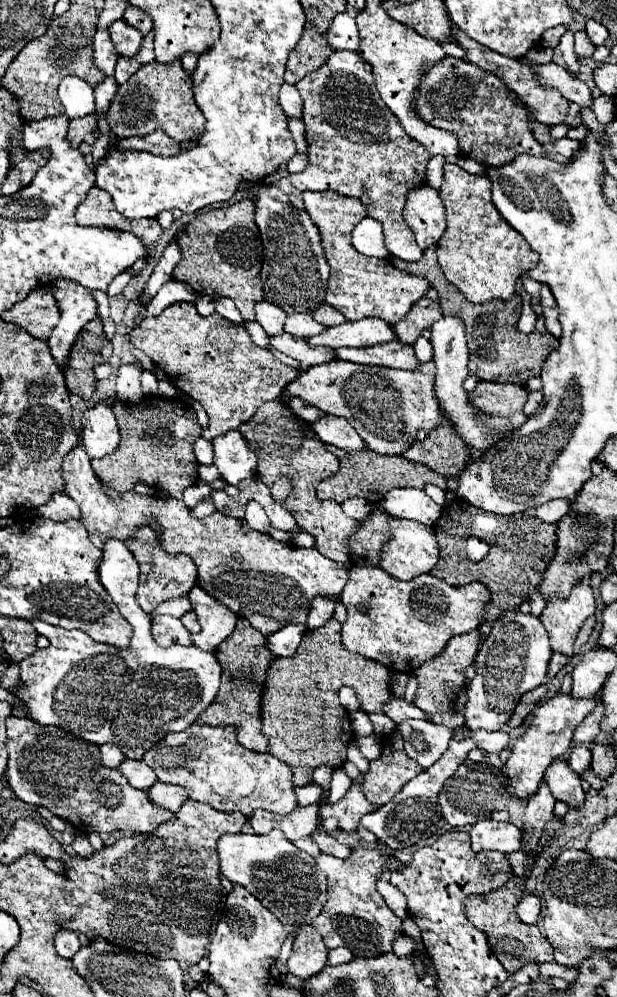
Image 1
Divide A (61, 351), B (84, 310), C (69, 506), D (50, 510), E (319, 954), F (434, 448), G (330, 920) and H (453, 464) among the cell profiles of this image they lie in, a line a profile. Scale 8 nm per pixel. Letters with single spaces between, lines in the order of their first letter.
A B
C D
E
F H
G

